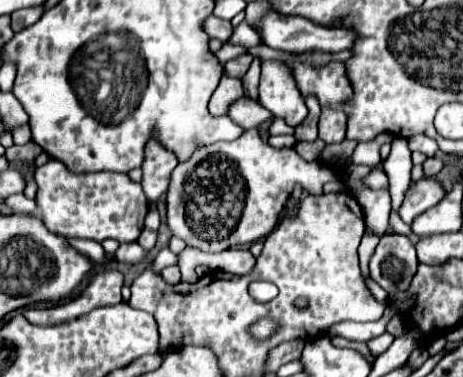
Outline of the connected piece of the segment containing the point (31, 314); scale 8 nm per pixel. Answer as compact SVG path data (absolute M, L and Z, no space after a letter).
M106 270L106 272L94 274L90 280L90 286L76 300L48 308L48 310L28 308L24 316L32 324L40 324L40 326L54 326L54 324L70 322L100 306L114 306L122 302L120 288L122 288L122 274L118 270Z

